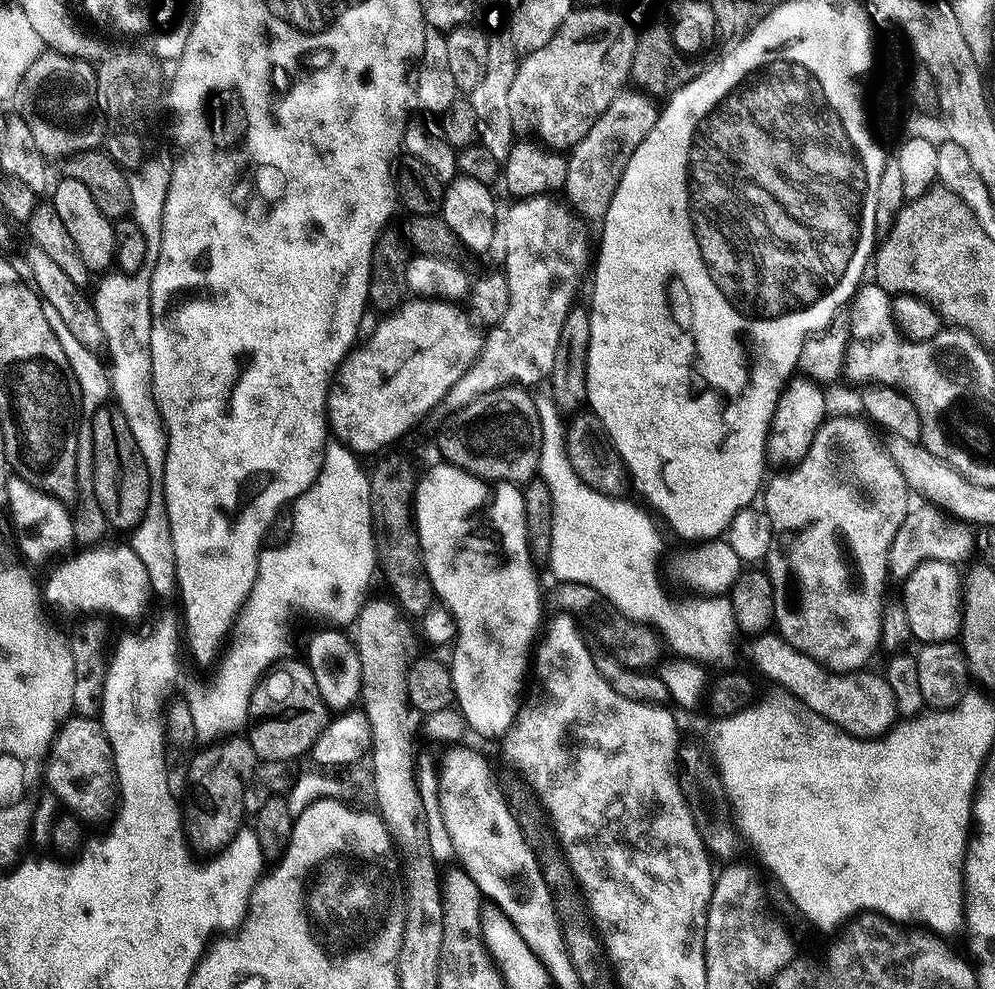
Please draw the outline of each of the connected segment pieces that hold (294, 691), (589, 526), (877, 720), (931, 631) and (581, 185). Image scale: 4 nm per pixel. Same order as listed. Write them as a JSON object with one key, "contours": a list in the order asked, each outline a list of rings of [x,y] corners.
{"contours":[[[[292,659],[269,668],[257,682],[248,703],[248,715],[254,722],[256,719],[256,725],[247,729],[246,738],[260,762],[292,762],[303,752],[304,755],[311,753],[312,743],[320,737],[330,719],[330,709],[318,690],[318,682],[314,682],[311,668],[303,659]]],[[[550,398],[537,399],[536,409],[542,430],[538,479],[546,484],[546,490],[550,490],[550,498],[554,502],[552,541],[546,564],[547,567],[552,567],[553,574],[557,576],[555,579],[569,584],[590,586],[599,594],[601,601],[608,603],[609,600],[612,603],[611,607],[622,613],[627,620],[633,620],[635,624],[652,629],[665,645],[684,644],[682,656],[685,660],[694,660],[697,664],[705,666],[730,663],[736,656],[736,644],[732,641],[732,635],[737,635],[738,632],[731,599],[721,594],[704,602],[708,604],[675,604],[664,593],[655,566],[648,564],[648,548],[656,548],[660,544],[660,536],[656,533],[657,521],[652,521],[638,505],[631,504],[628,498],[607,496],[582,482],[582,478],[578,478],[574,466],[568,460],[566,424],[565,421],[560,421],[560,409]]],[[[779,634],[757,636],[751,644],[752,656],[764,675],[777,680],[783,691],[797,696],[807,708],[837,724],[843,732],[861,738],[880,738],[897,723],[896,699],[883,675],[875,676],[869,670],[830,674],[814,658],[788,647]]],[[[924,560],[912,573],[903,577],[902,603],[906,619],[910,621],[912,640],[920,644],[933,644],[943,640],[955,641],[960,635],[964,618],[964,588],[962,572],[947,560]]],[[[641,91],[621,92],[567,153],[568,169],[562,192],[568,195],[567,203],[581,221],[603,221],[610,198],[614,198],[614,190],[618,190],[618,182],[626,170],[626,162],[630,162],[630,154],[638,150],[642,138],[646,138],[654,126],[658,115],[658,106],[654,103],[649,95]]]]}

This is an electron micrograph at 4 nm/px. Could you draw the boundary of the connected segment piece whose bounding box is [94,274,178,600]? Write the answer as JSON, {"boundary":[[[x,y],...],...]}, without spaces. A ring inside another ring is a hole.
{"boundary":[[[108,274],[103,277],[104,280],[100,284],[100,289],[97,290],[96,296],[94,292],[94,303],[96,305],[96,313],[98,314],[98,322],[102,326],[102,334],[104,335],[104,348],[106,353],[112,358],[110,360],[110,379],[112,382],[112,396],[114,397],[115,407],[120,409],[120,412],[126,418],[126,423],[130,425],[130,434],[134,434],[134,442],[138,442],[138,450],[142,454],[142,462],[146,462],[146,470],[150,478],[150,498],[146,502],[146,514],[142,514],[142,518],[137,522],[135,528],[131,529],[130,546],[134,550],[134,554],[138,554],[138,559],[142,562],[142,566],[146,566],[146,574],[150,578],[150,586],[152,587],[153,597],[168,600],[177,595],[178,589],[176,586],[176,563],[174,562],[174,538],[170,536],[170,518],[167,514],[166,502],[164,501],[164,467],[166,466],[166,450],[168,449],[168,432],[164,429],[164,419],[160,417],[160,407],[156,404],[155,394],[152,392],[152,358],[150,348],[150,332],[152,330],[152,306],[150,302],[150,286],[151,280],[132,280],[128,274]]]}

